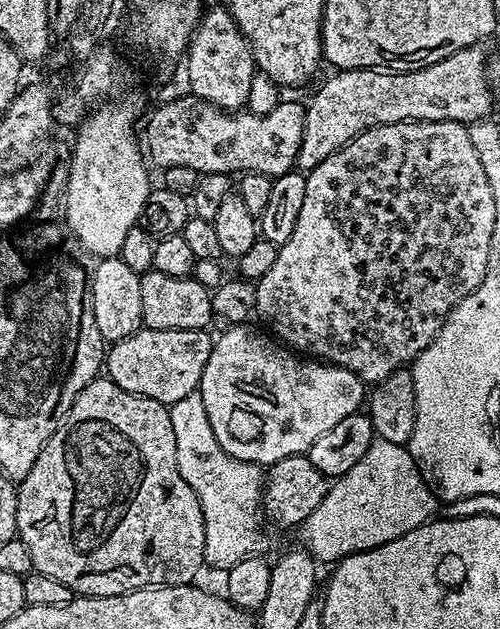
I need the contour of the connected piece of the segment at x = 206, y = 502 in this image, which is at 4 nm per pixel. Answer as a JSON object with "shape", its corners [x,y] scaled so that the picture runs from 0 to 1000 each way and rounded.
{"shape":[[[400,620],[350,638],[338,647],[342,682],[350,682],[350,714],[358,752],[382,771],[406,809],[410,865],[406,879],[422,903],[468,901],[478,892],[500,887],[522,863],[526,833],[526,749],[516,738],[462,727],[438,707],[414,663]]]}

